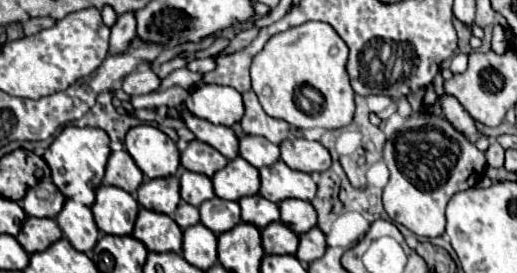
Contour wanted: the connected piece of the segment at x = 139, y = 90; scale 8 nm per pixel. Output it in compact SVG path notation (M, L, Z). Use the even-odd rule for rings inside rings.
M142 67L122 79L122 89L128 95L144 95L144 93L152 93L158 87L158 83L160 83L160 79L158 79L156 71Z

